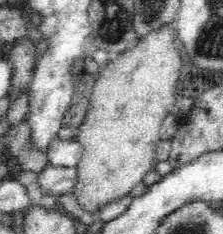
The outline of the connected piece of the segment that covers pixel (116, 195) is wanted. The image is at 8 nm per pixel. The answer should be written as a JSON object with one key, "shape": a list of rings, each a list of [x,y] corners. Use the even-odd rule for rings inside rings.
{"shape":[[[172,22],[157,33],[147,35],[141,43],[132,44],[125,52],[113,55],[106,68],[97,74],[86,117],[75,137],[83,148],[83,155],[75,167],[77,175],[71,193],[83,213],[97,218],[103,207],[130,194],[155,167],[154,155],[161,140],[161,121],[175,109],[177,103],[175,88],[182,65],[181,55],[173,42],[175,38],[175,22]]]}

